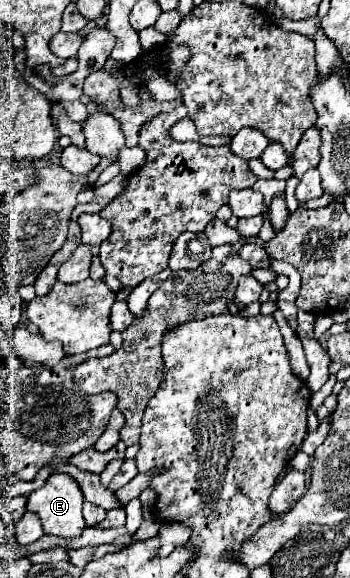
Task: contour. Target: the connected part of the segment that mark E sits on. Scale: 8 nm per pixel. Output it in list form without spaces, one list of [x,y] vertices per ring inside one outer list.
[[[51,474],[43,488],[39,488],[39,490],[35,490],[35,492],[31,492],[27,496],[27,510],[41,518],[45,534],[73,538],[73,536],[79,536],[83,532],[83,528],[85,528],[85,520],[83,520],[83,514],[81,514],[83,502],[85,502],[83,492],[81,492],[81,488],[77,486],[77,482],[71,476]]]

